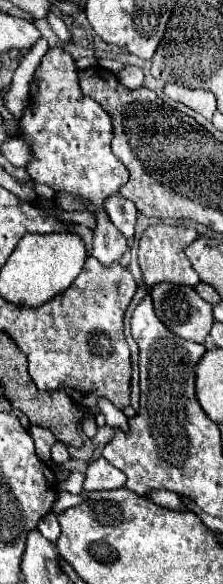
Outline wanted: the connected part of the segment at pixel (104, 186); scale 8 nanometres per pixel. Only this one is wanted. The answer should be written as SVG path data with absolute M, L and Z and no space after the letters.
M63 48L47 50L35 70L35 78L39 82L37 98L25 108L21 118L21 138L31 146L33 154L27 164L27 174L33 182L47 184L55 192L77 194L101 208L95 212L97 228L93 232L93 256L107 268L119 262L127 252L127 240L111 224L105 212L105 198L119 192L119 188L129 180L125 164L111 152L111 118L93 98L83 96L77 82L75 60Z

